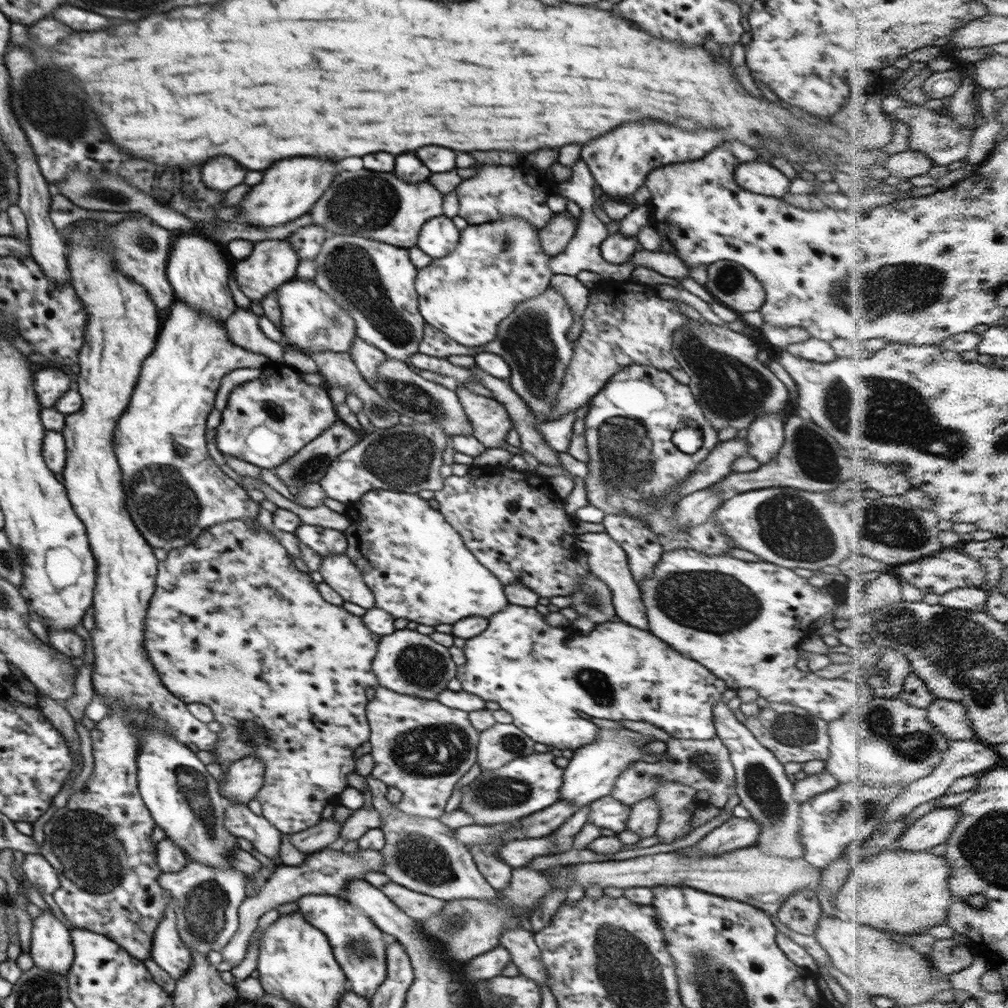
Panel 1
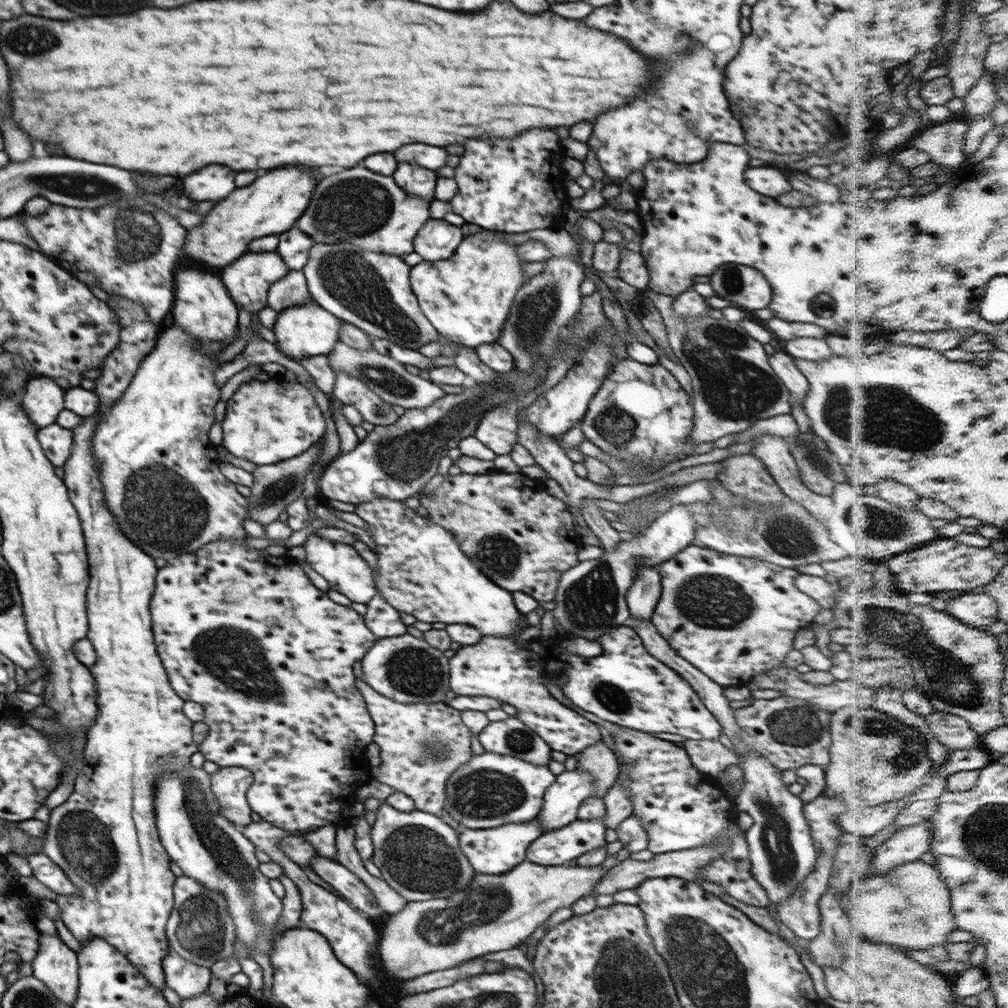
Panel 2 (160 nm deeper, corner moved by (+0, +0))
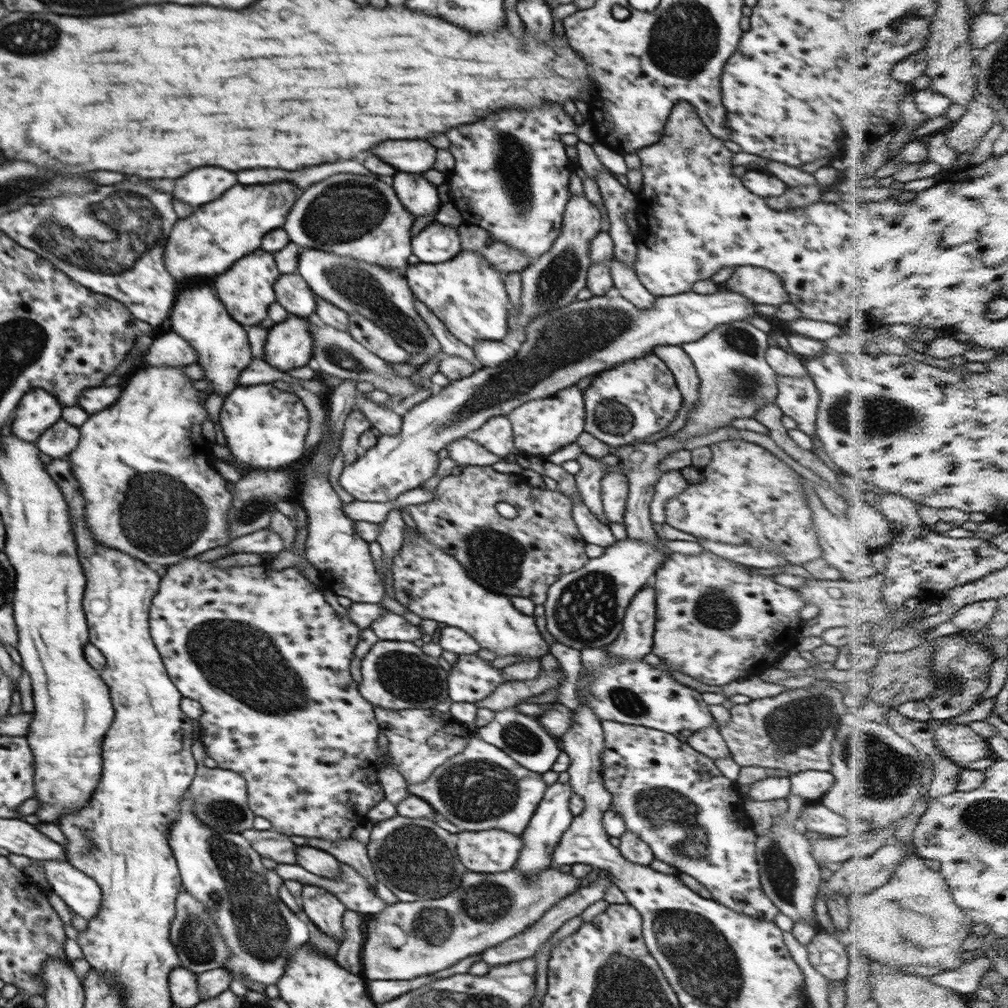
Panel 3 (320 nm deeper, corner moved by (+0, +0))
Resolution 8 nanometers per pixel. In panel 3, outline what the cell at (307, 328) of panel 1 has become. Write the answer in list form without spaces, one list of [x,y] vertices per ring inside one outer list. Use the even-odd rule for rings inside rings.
[[[290,314],[282,322],[274,323],[267,331],[263,359],[282,372],[306,366],[314,348],[312,322],[318,320],[315,315]]]

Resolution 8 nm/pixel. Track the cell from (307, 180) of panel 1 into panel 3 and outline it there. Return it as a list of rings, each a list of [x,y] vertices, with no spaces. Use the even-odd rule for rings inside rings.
[[[288,182],[278,184],[236,184],[222,198],[196,208],[194,214],[178,219],[165,242],[163,260],[178,287],[214,278],[243,256],[260,249],[262,239],[275,228],[283,228],[288,213],[302,191]]]

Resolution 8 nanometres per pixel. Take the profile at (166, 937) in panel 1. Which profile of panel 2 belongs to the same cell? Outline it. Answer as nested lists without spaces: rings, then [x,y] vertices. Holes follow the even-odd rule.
[[[171,947],[162,961],[162,968],[166,986],[182,1000],[198,997],[209,989],[210,969],[188,962]]]

